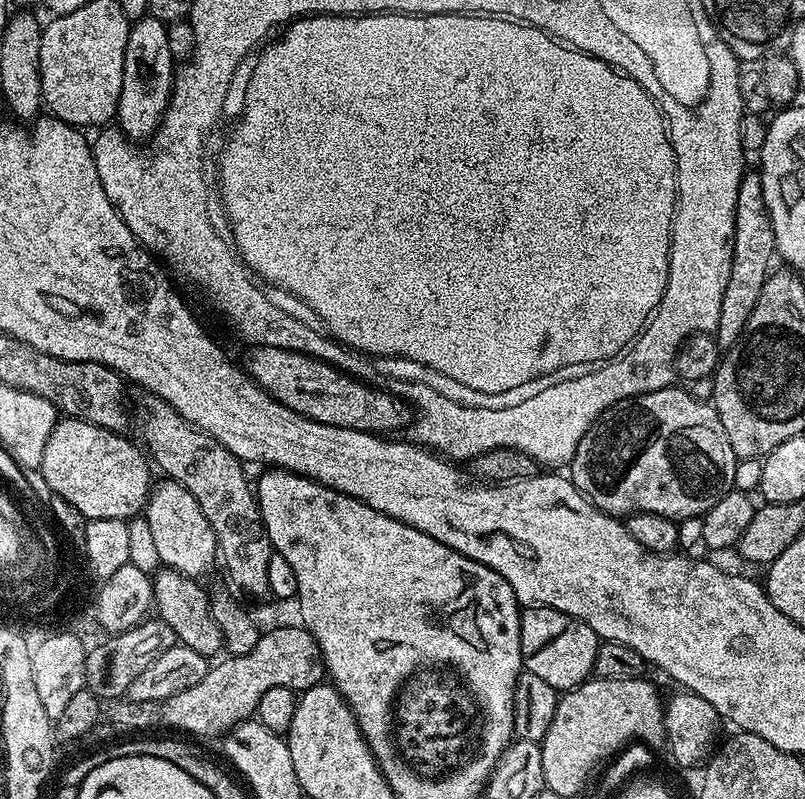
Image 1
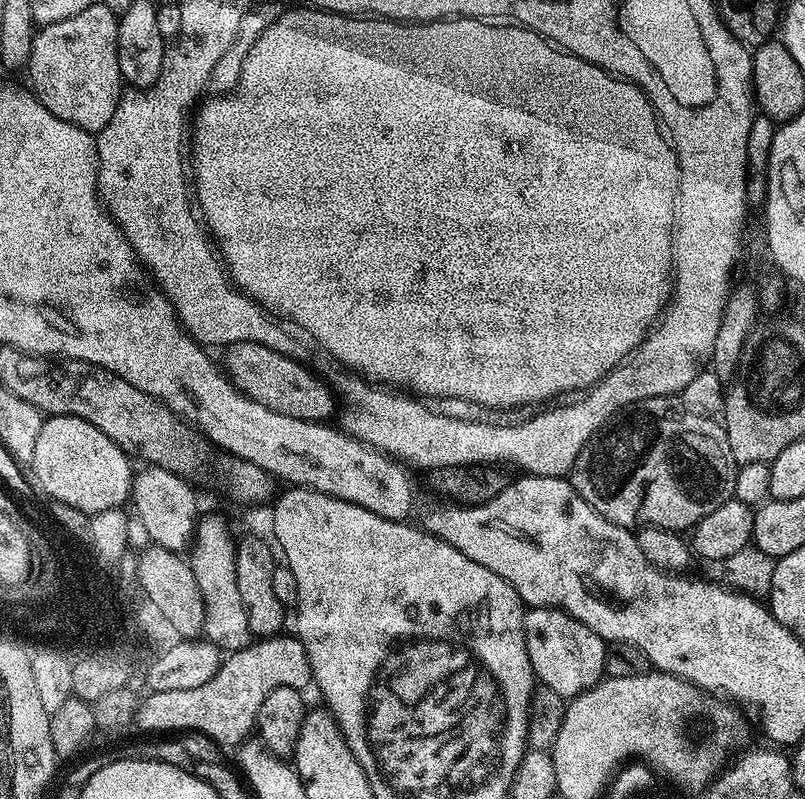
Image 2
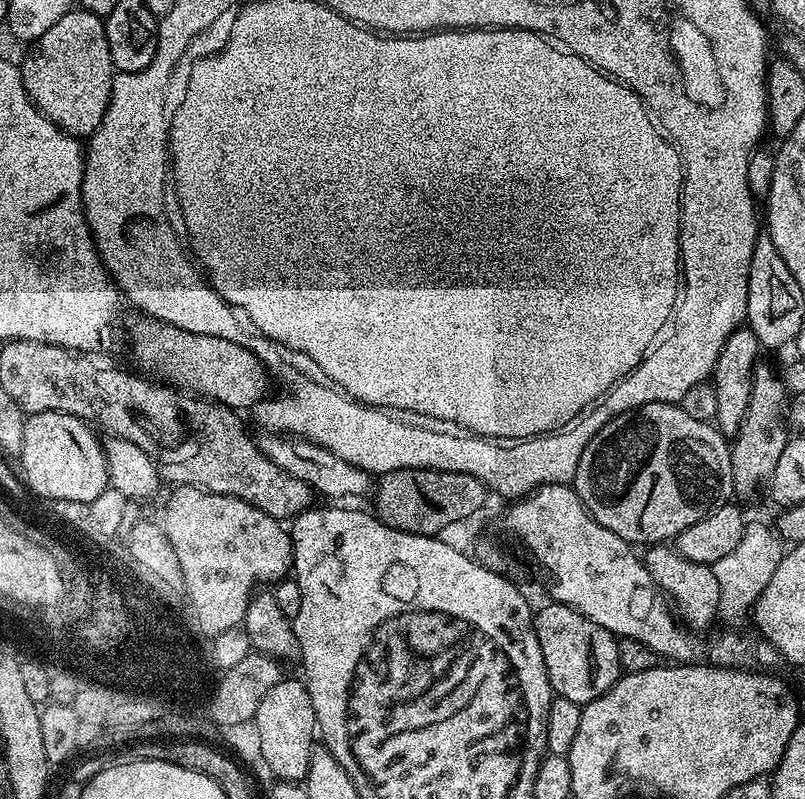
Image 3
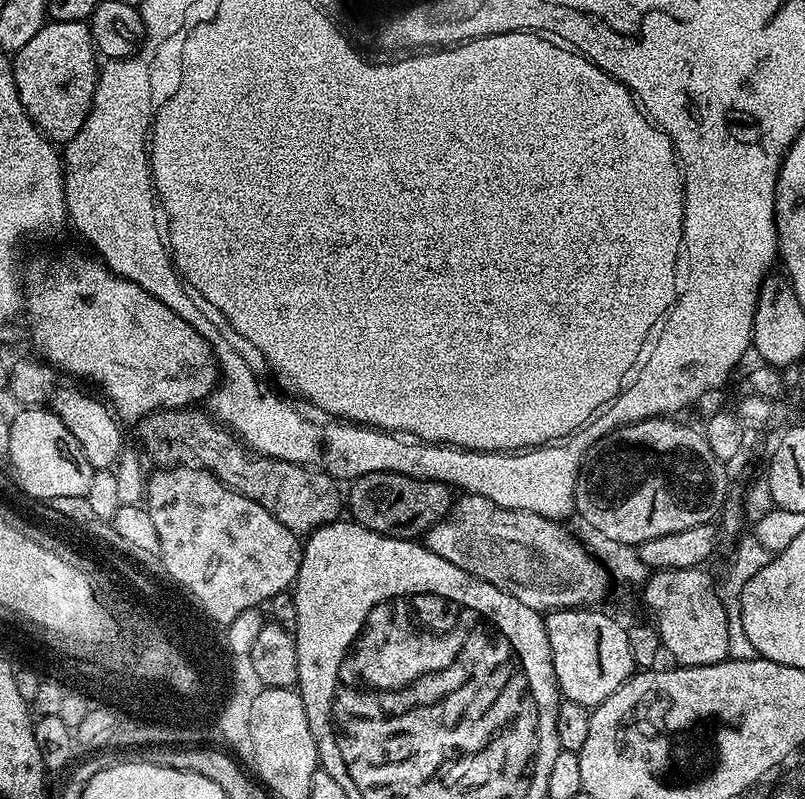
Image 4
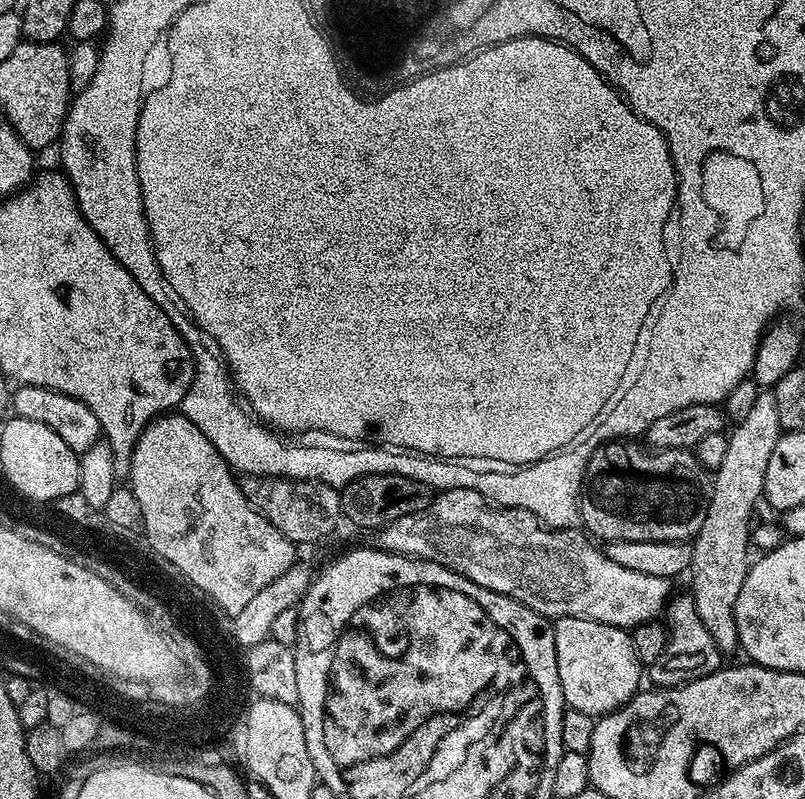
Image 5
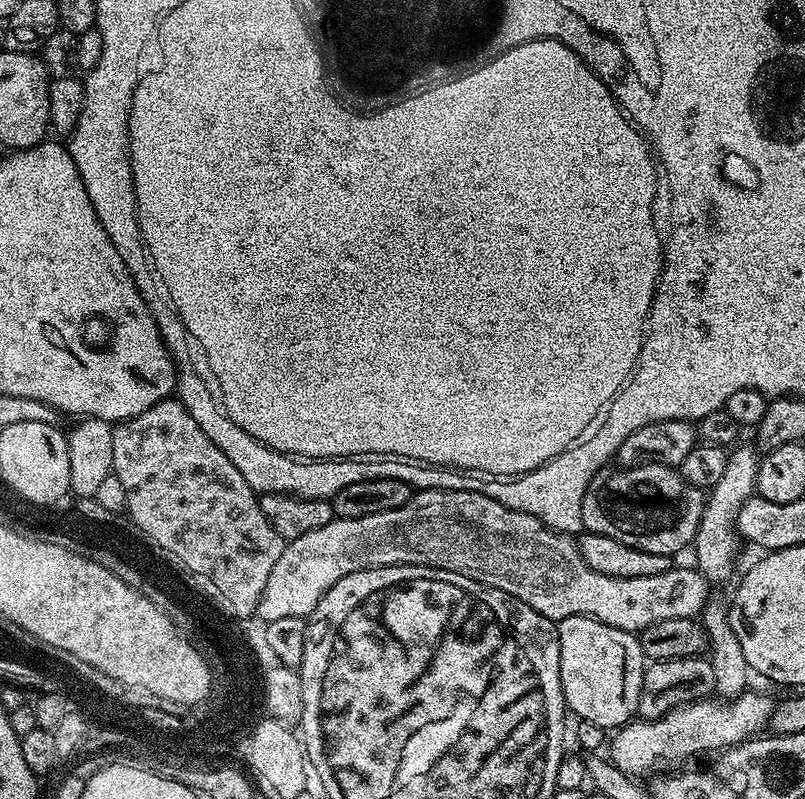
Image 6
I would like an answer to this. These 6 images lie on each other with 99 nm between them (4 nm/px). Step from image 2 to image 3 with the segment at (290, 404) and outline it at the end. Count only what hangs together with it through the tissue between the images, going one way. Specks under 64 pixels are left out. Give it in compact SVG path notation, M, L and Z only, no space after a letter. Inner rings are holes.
M140 318L136 329L132 332L132 352L140 363L139 371L144 374L156 372L155 379L177 390L187 390L201 398L207 398L218 404L225 404L227 408L237 410L251 409L269 395L268 380L270 372L258 357L252 353L253 349L246 344L230 342L230 338L218 338L206 334L190 334L181 328L175 328L164 318Z

